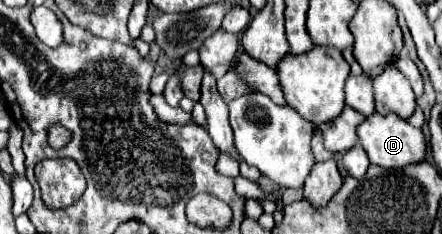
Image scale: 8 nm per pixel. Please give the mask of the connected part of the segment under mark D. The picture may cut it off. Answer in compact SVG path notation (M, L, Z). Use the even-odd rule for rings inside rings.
M374 113L372 117L368 117L360 129L358 129L358 137L360 137L360 145L364 147L364 151L370 157L370 163L380 165L384 169L396 169L396 167L406 167L412 163L420 163L426 157L426 137L420 129L412 127L408 121L388 113L388 115L380 115Z

